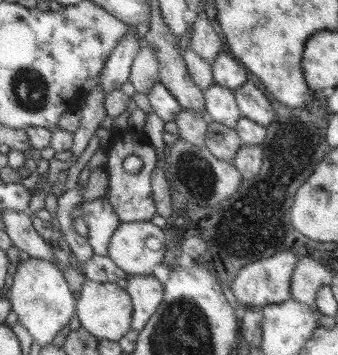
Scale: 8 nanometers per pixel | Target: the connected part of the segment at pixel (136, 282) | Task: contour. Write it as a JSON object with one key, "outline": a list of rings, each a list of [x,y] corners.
{"outline":[[[130,275],[126,290],[133,304],[131,328],[140,332],[163,299],[163,284],[152,275]]]}

